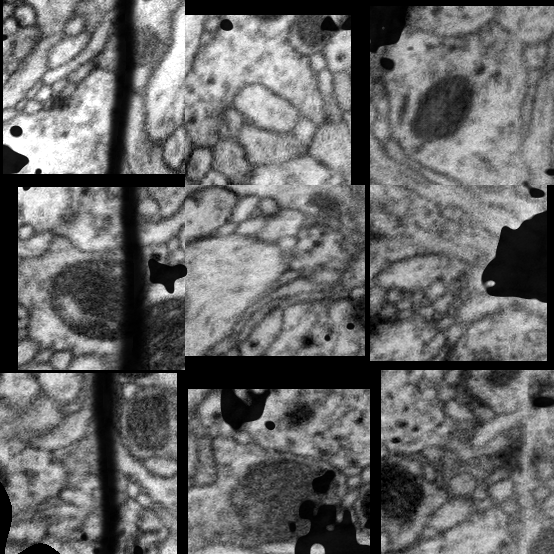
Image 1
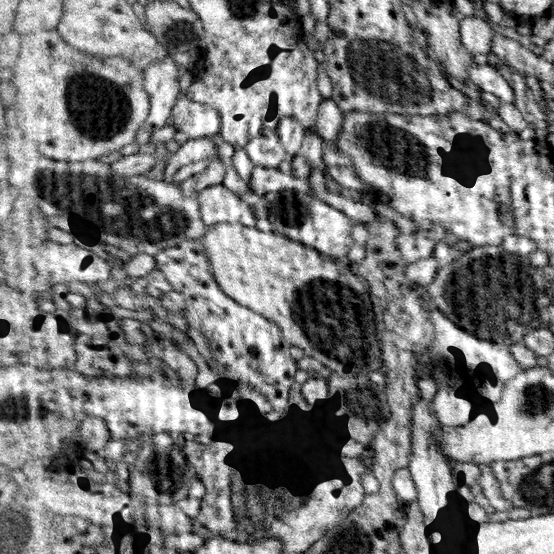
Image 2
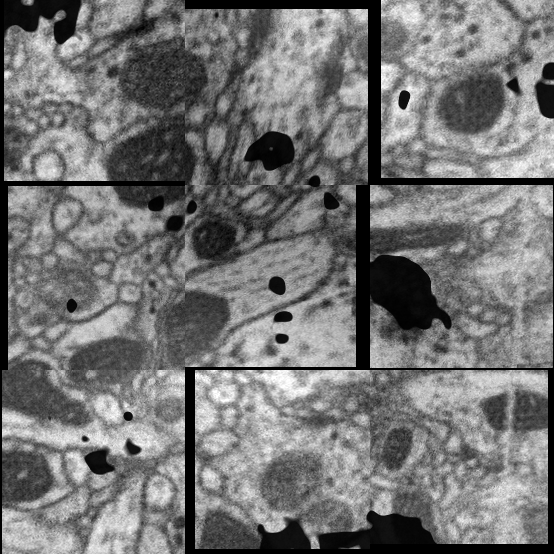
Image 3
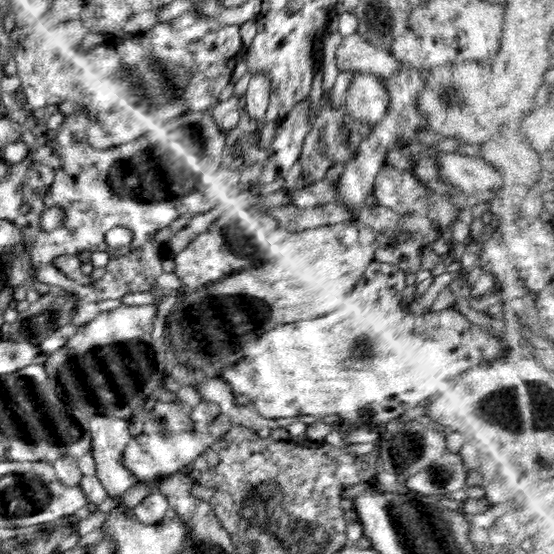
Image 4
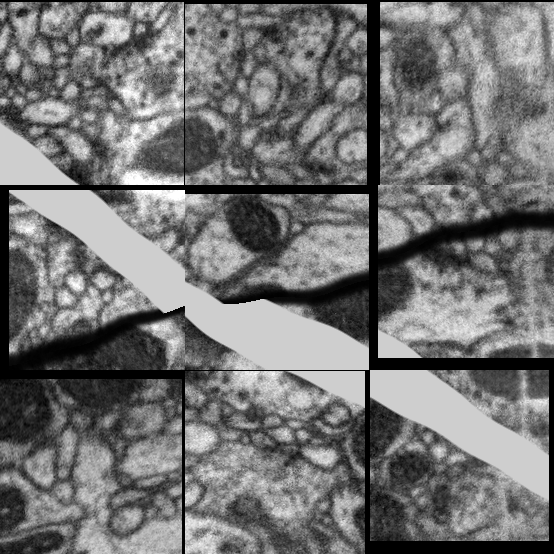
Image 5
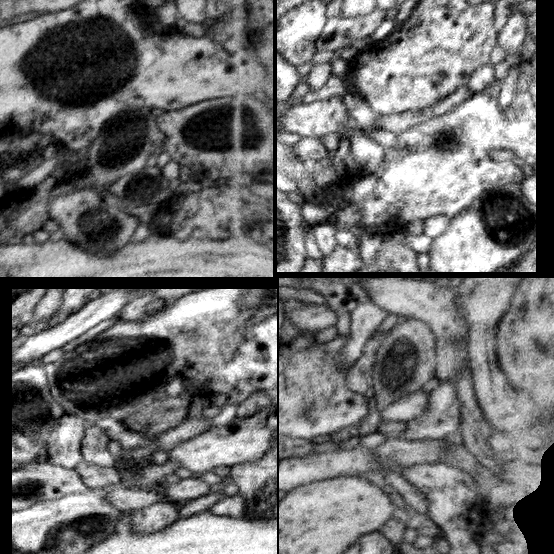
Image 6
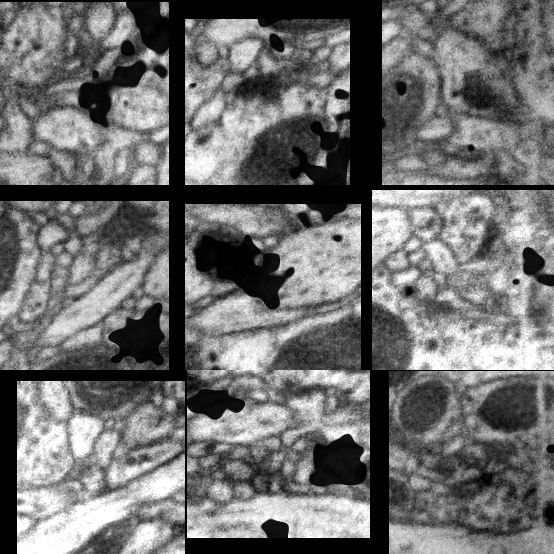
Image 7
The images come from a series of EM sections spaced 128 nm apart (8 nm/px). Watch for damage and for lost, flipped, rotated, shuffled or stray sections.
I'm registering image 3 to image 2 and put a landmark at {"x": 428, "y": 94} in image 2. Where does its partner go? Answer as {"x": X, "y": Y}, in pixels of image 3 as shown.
{"x": 126, "y": 79}

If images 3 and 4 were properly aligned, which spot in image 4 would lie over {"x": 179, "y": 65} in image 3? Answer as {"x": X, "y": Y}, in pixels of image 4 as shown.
{"x": 164, "y": 76}

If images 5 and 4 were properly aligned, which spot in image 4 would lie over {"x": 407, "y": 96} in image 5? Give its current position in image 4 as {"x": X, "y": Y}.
{"x": 376, "y": 68}

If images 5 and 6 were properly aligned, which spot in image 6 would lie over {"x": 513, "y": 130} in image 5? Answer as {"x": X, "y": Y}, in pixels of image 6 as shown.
{"x": 489, "y": 412}

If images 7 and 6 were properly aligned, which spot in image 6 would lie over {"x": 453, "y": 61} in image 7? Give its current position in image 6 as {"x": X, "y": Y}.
{"x": 449, "y": 344}

